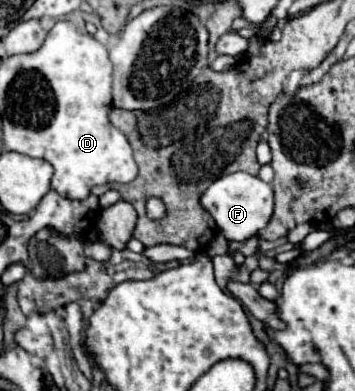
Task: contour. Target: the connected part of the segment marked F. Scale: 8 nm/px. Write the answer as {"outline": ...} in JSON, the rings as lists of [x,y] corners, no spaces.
{"outline":[[[237,171],[213,181],[203,193],[201,203],[211,213],[227,241],[245,241],[257,235],[257,231],[261,231],[269,223],[273,215],[273,187],[259,177]]]}

